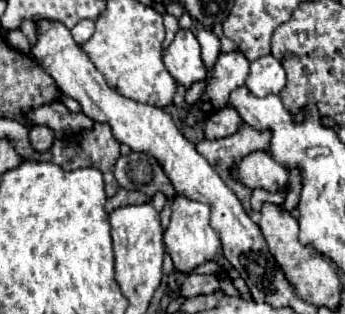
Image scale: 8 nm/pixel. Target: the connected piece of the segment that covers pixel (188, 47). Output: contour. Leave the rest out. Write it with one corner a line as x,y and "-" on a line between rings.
178,30
166,50
164,66
176,82
190,88
194,82
206,78
206,68
200,58
200,44
192,30

